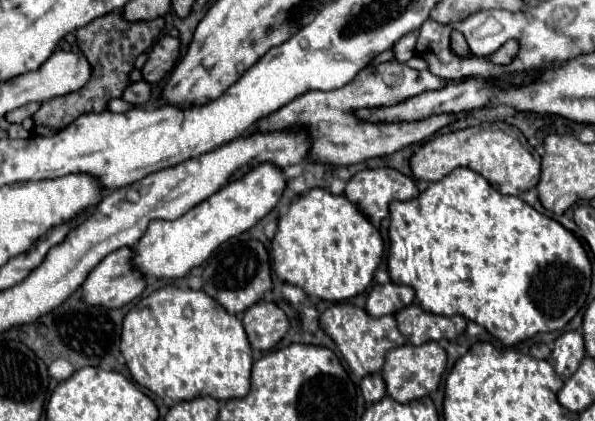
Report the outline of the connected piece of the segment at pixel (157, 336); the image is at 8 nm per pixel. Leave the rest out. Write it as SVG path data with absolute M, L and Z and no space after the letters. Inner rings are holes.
M166 285L136 303L124 317L120 351L138 385L174 403L204 395L226 401L250 391L252 349L242 321L204 291Z

